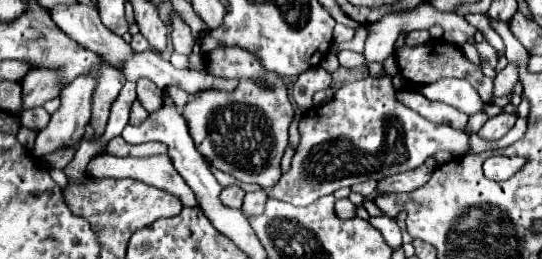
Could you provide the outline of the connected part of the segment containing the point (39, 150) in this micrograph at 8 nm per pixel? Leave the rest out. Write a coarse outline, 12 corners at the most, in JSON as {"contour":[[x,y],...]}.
{"contour":[[79,75],[37,133],[35,157],[79,145],[91,119],[93,77]]}

